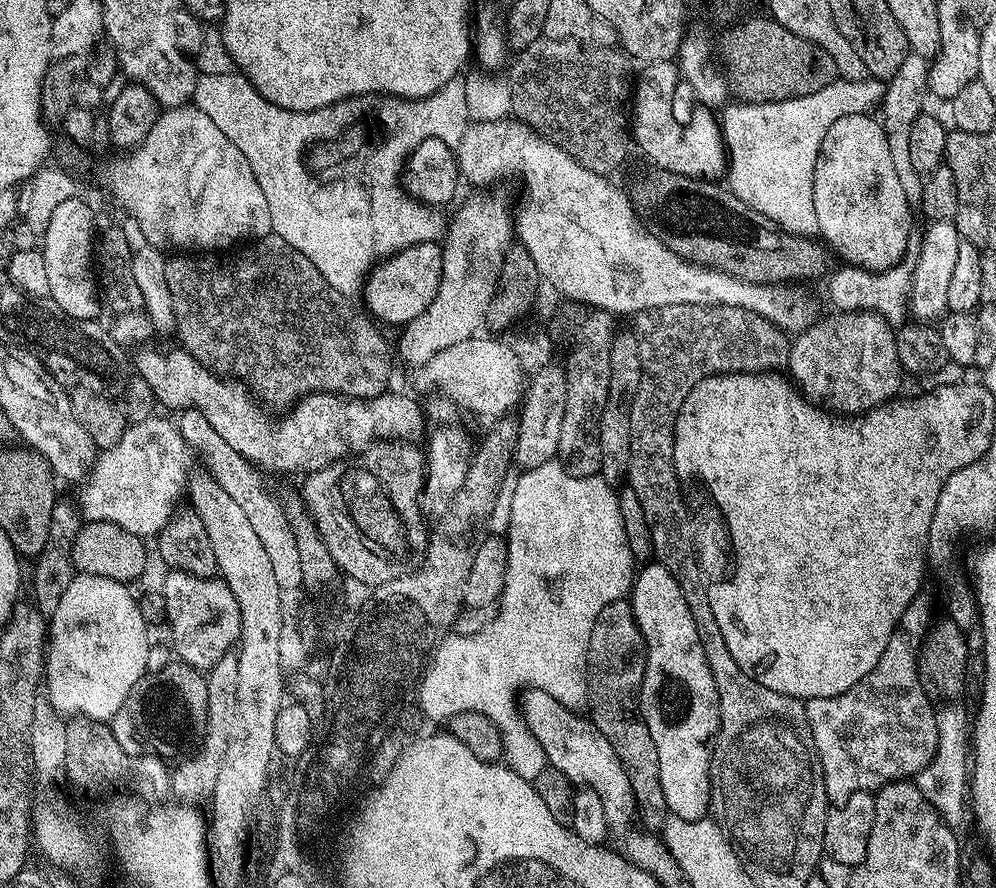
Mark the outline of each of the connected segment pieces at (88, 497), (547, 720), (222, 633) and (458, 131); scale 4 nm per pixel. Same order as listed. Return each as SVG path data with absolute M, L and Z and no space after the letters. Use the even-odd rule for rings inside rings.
M153 418L125 427L120 441L112 448L105 448L95 457L94 463L83 481L84 489L80 492L78 507L85 521L105 520L122 526L130 534L141 538L155 537L172 519L177 509L180 495L185 495L189 483L188 455L190 449L184 442L179 427L168 420Z
M528 688L523 693L522 715L524 721L528 723L529 730L534 734L534 738L538 738L547 763L551 767L562 770L562 774L566 774L566 778L572 781L573 785L583 786L587 791L598 794L598 798L602 798L602 806L606 808L606 822L613 833L622 831L635 816L638 816L636 795L630 786L630 778L626 774L614 746L610 746L606 734L597 730L591 719L584 717L583 720L577 711L562 706L560 702L550 698L550 694L546 694L537 688Z
M171 569L160 591L165 601L167 625L172 632L170 639L175 655L185 664L200 671L207 672L219 662L222 657L231 653L231 650L239 643L241 634L240 608L228 608L228 596L231 592L229 586L220 588L220 582L216 588L212 588L207 577L191 576L189 572ZM200 584L204 588L212 588L212 600L208 604L200 604ZM200 604L200 608L196 608Z
M463 75L454 76L434 95L426 96L423 100L405 101L399 98L385 99L380 116L387 129L388 140L396 140L404 152L400 152L400 161L407 163L409 153L417 148L418 144L426 141L427 138L439 138L453 150L458 148L465 130L470 126L468 112L468 82Z

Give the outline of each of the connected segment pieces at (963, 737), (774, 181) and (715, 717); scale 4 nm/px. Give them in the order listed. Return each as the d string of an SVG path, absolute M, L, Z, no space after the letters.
M948 706L943 713L939 713L936 729L938 730L938 746L934 758L926 767L914 778L914 783L918 791L922 794L922 798L926 798L926 802L930 802L930 806L934 808L936 813L944 817L945 821L952 822L952 819L959 814L960 810L965 809L966 795L969 789L970 776L970 716L963 707Z
M839 78L827 84L822 90L814 90L814 94L806 94L789 100L778 102L732 102L723 109L722 131L724 143L728 149L728 166L726 169L727 187L746 206L758 210L771 224L775 224L781 232L789 237L815 237L818 233L818 217L814 215L814 170L816 160L820 156L820 144L826 138L826 130L851 112L865 114L873 111L872 107L883 105L885 81L869 78L866 80L841 80Z
M648 562L641 568L630 589L632 613L648 645L640 714L658 746L665 809L678 818L703 820L712 803L714 741L720 730L718 690L682 586L664 564Z

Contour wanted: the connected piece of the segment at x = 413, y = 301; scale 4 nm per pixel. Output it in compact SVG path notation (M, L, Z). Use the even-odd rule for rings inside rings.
M419 244L402 250L396 256L389 256L367 277L363 287L363 296L368 302L369 308L380 318L390 324L406 326L430 302L434 302L434 296L438 294L442 282L442 254L441 245Z

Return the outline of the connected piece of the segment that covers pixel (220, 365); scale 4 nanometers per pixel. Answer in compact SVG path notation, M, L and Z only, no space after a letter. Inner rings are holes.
M273 234L231 254L173 256L176 256L173 260L172 257L165 259L164 265L166 286L170 286L176 315L175 335L184 343L181 344L183 351L191 354L204 368L217 374L231 374L247 382L253 393L264 395L279 410L287 409L311 392L369 400L389 391L392 356L388 353L387 342L370 321L363 320L352 309L353 301L330 286L314 262L310 262L306 254L294 250L290 242Z

